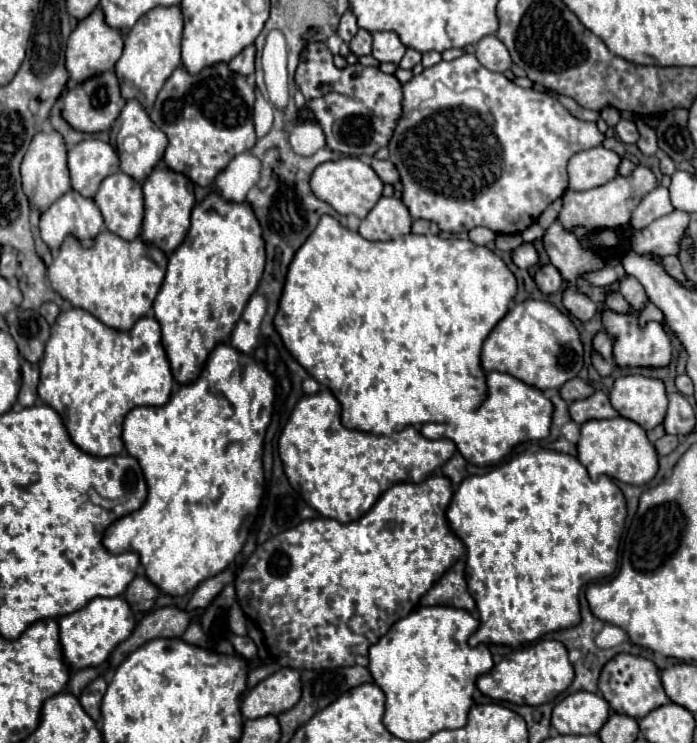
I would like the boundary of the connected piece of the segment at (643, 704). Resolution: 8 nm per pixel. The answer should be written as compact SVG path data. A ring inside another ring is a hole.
M617 654L613 660L609 660L603 666L601 678L599 678L599 694L609 702L609 706L617 714L627 714L637 720L649 714L651 710L671 702L661 686L661 674L657 666L647 658L631 656L631 654Z

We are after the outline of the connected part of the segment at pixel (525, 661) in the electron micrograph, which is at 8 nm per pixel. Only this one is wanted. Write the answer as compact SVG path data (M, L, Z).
M541 640L529 644L527 648L519 648L507 654L497 666L493 666L491 672L483 674L477 680L477 688L485 696L499 702L537 706L537 704L551 702L571 682L573 682L573 666L567 658L567 648L557 640Z

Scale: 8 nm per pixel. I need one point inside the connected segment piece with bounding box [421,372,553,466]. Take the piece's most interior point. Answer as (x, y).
(513, 412)

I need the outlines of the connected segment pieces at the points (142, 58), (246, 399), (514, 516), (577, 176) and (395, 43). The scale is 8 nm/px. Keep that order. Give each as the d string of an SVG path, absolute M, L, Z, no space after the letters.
M157 6L137 20L137 24L125 36L123 56L115 64L115 74L121 86L121 96L125 100L139 100L139 104L149 110L163 88L165 80L181 64L181 32L183 16L177 6L163 8Z
M221 342L211 352L211 356L209 356L209 360L205 364L205 370L203 370L203 374L199 376L197 382L181 386L165 406L159 406L159 408L149 408L149 406L133 408L127 414L125 424L123 424L123 444L125 444L125 450L133 458L137 458L137 462L141 464L141 470L143 470L143 476L145 476L145 482L147 482L147 500L139 510L135 510L131 514L125 514L121 520L115 520L115 524L111 524L105 530L103 546L111 554L119 554L119 552L125 552L125 550L131 550L131 552L139 554L141 564L145 568L145 576L149 576L149 580L153 580L153 584L157 584L157 588L161 588L169 596L185 596L187 590L199 586L205 578L217 576L223 570L227 570L227 566L235 560L235 556L239 554L239 550L243 548L243 544L247 540L249 526L245 524L245 516L257 514L257 508L259 508L259 502L261 502L261 496L263 496L261 456L263 456L265 430L267 430L271 414L273 414L273 400L275 400L275 382L273 382L271 374L265 370L265 366L255 362L253 356L245 356L245 360L243 360L243 356L237 350L233 350L227 342Z
M541 450L537 454L517 454L493 472L465 478L445 514L451 530L467 548L467 586L479 610L481 624L469 638L469 646L517 646L581 622L579 590L583 584L615 572L617 544L627 508L623 492L609 476L599 476L597 482L593 482L577 458Z
M595 146L585 152L577 152L569 160L569 190L585 192L607 184L617 176L619 156L603 146Z
M375 32L373 34L373 52L371 52L371 56L375 60L399 64L405 50L407 48L401 44L401 40L395 32Z

